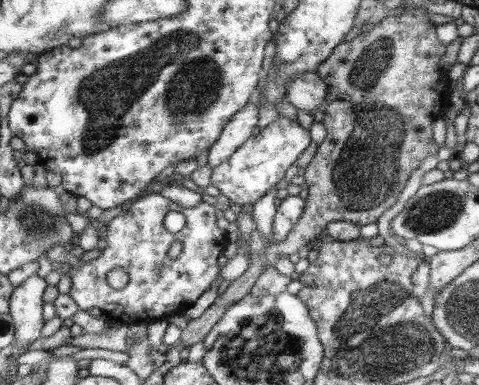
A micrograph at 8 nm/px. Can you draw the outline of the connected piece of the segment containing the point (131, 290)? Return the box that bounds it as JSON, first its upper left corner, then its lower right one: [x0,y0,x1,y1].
[67,192,228,323]

